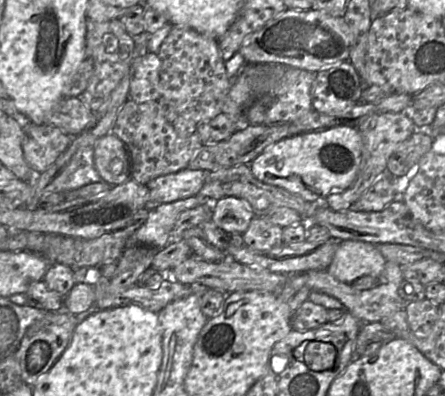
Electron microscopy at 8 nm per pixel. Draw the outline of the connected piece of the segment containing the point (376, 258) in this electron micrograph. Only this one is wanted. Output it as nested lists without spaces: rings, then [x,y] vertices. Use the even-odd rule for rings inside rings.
[[[342,240],[328,267],[328,272],[347,284],[351,284],[362,276],[381,279],[386,262],[376,244]]]

